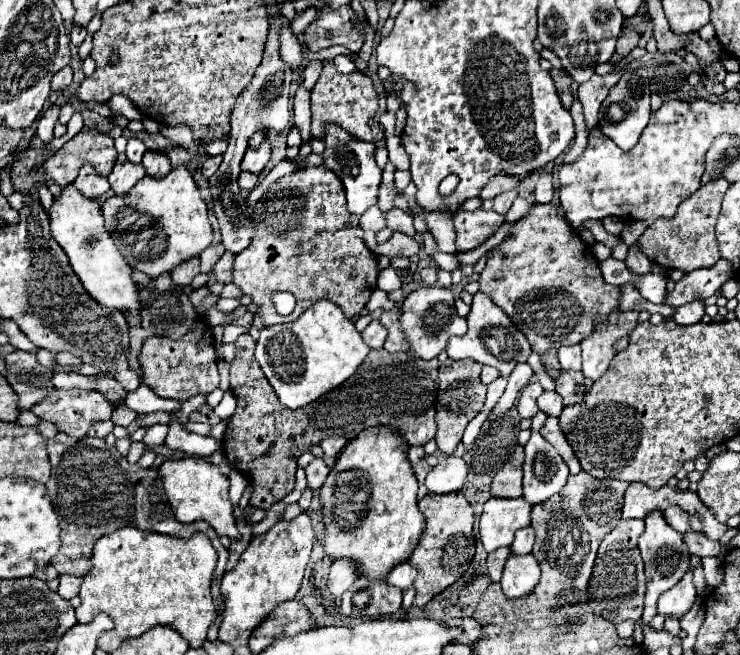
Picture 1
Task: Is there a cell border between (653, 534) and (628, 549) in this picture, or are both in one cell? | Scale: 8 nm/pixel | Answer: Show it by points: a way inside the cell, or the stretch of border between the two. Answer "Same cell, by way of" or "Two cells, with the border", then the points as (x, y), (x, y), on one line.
Two cells, with the border (642, 619), (643, 609), (645, 606), (647, 582), (645, 579), (644, 563), (638, 548), (638, 538), (643, 534), (645, 528), (643, 519)

